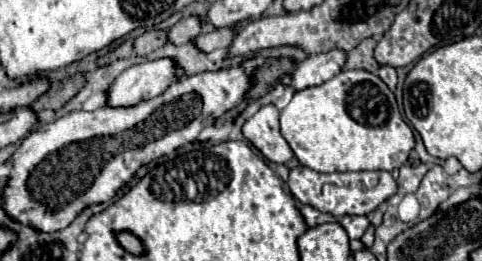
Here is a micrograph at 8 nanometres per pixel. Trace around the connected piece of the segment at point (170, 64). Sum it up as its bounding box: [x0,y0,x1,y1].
[109,58,177,106]

